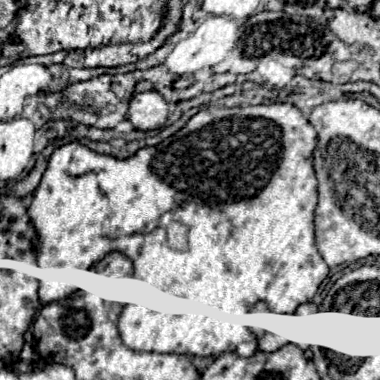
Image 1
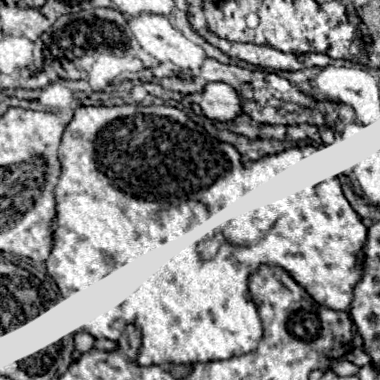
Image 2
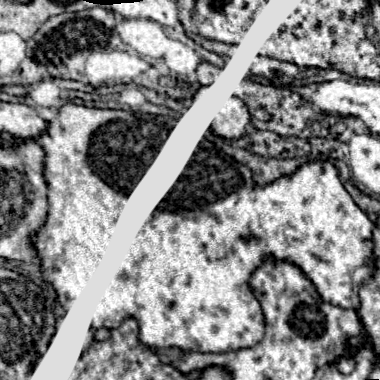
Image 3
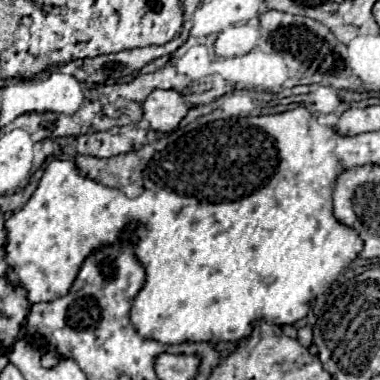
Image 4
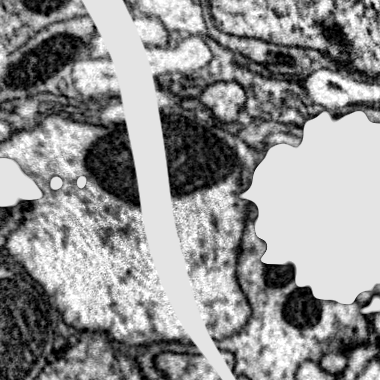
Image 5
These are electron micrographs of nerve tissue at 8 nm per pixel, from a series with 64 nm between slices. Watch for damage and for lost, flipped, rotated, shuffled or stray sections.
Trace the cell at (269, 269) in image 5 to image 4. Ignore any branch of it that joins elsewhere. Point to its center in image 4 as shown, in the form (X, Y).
(92, 327)

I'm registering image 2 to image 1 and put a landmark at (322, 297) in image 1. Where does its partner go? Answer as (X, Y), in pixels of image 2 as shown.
(54, 297)

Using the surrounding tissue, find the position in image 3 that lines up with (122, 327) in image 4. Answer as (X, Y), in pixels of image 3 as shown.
(269, 334)

